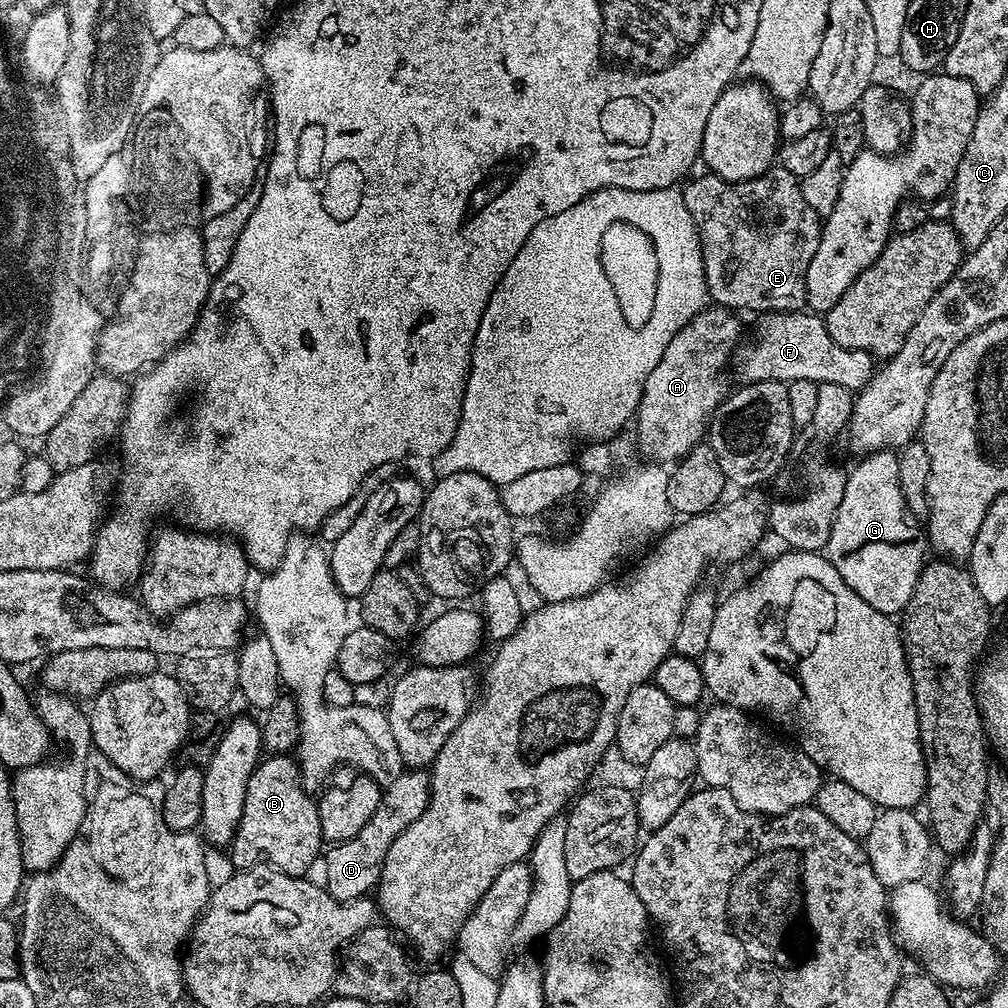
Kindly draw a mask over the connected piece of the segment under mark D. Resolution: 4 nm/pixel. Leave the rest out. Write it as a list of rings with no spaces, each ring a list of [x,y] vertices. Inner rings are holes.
[[[405,770],[398,778],[394,778],[394,782],[386,785],[380,794],[378,810],[370,814],[370,822],[366,822],[366,826],[362,826],[354,838],[331,845],[323,857],[322,884],[332,897],[341,902],[358,900],[367,897],[375,889],[394,838],[398,838],[398,834],[402,834],[402,830],[406,830],[412,820],[417,820],[423,814],[431,793],[432,777],[424,770]]]

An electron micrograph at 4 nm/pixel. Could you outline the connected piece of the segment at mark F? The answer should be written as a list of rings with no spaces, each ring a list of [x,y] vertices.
[[[808,310],[765,312],[757,320],[760,321],[756,324],[752,341],[746,348],[739,349],[734,360],[734,368],[740,371],[739,379],[743,383],[813,380],[815,384],[844,386],[856,394],[870,382],[874,371],[874,357],[862,350],[838,346],[838,342],[830,338],[819,315]]]

